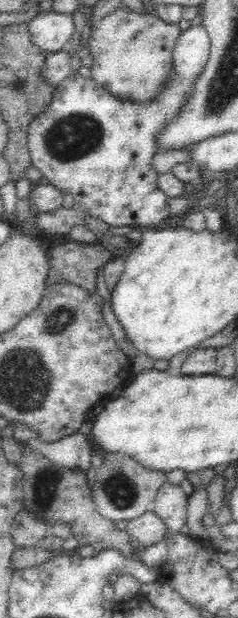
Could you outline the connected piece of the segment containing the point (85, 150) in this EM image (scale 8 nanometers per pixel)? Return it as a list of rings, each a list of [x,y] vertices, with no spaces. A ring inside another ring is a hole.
[[[201,24],[199,26],[192,26],[187,30],[182,31],[175,43],[173,51],[173,68],[171,69],[170,77],[164,86],[164,89],[152,100],[146,103],[138,103],[137,101],[129,101],[129,99],[119,99],[111,93],[107,92],[101,85],[97,84],[92,77],[85,77],[80,75],[77,71],[73,71],[63,82],[60,82],[55,88],[53,88],[51,102],[47,104],[47,108],[41,114],[37,114],[33,120],[31,120],[28,127],[28,150],[31,156],[33,167],[38,169],[42,175],[42,181],[46,181],[55,186],[59,190],[63,190],[75,198],[75,204],[83,206],[91,217],[98,218],[103,222],[107,222],[111,227],[134,225],[139,228],[150,228],[156,225],[157,222],[167,219],[169,214],[167,212],[167,202],[169,198],[157,188],[157,172],[151,168],[151,160],[156,154],[156,135],[160,134],[162,130],[177,112],[181,110],[185,100],[189,98],[191,90],[193,90],[193,84],[195,84],[195,78],[201,74],[203,66],[205,66],[206,60],[210,54],[210,38],[207,29]]]

